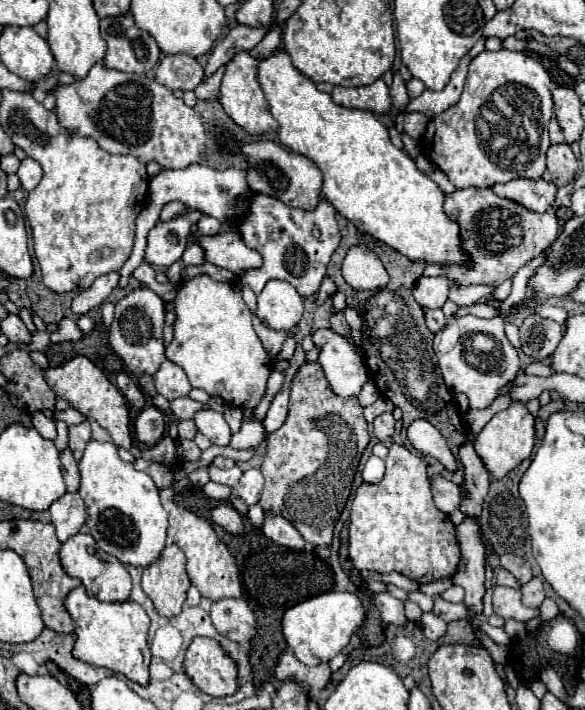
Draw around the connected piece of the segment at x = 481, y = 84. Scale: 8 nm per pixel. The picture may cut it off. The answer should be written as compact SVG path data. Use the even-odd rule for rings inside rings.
M484 50L470 62L460 100L432 118L424 138L422 154L430 158L456 188L490 188L516 178L540 180L546 170L550 138L546 126L552 118L550 76L544 66L528 54Z

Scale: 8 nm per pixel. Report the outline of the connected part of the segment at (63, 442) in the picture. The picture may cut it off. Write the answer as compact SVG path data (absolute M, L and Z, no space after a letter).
M58 420L56 428L58 428L58 438L54 440L54 444L56 444L58 450L64 450L68 446L68 426L66 426L66 422Z

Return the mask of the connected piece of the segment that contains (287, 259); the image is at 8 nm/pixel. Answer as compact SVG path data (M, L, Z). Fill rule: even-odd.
M254 194L250 198L250 212L240 222L238 230L246 246L258 250L264 258L262 268L248 270L242 276L238 276L238 282L248 284L254 290L254 294L260 294L266 282L270 280L284 280L292 284L302 298L316 294L322 284L322 278L326 276L330 256L340 244L340 228L336 222L336 210L326 198L322 198L314 210L300 210L300 208L288 208L276 198ZM314 224L318 224L322 232L320 238L312 238Z

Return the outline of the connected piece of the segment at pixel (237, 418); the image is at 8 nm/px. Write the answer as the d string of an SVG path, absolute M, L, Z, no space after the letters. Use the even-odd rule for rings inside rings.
M226 406L224 418L230 424L230 430L232 432L238 432L240 426L242 426L242 422L244 422L244 412L240 408L236 408L236 406Z

